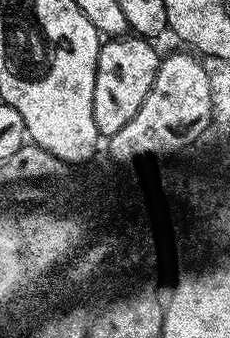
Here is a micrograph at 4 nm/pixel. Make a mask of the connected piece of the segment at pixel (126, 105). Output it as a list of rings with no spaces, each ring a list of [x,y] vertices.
[[[123,35],[109,38],[99,48],[96,59],[96,87],[92,91],[92,119],[96,119],[96,127],[103,138],[108,139],[120,131],[120,127],[128,124],[128,119],[140,111],[144,99],[148,99],[148,91],[152,91],[152,83],[156,79],[160,53],[153,49],[151,42],[137,35]]]

